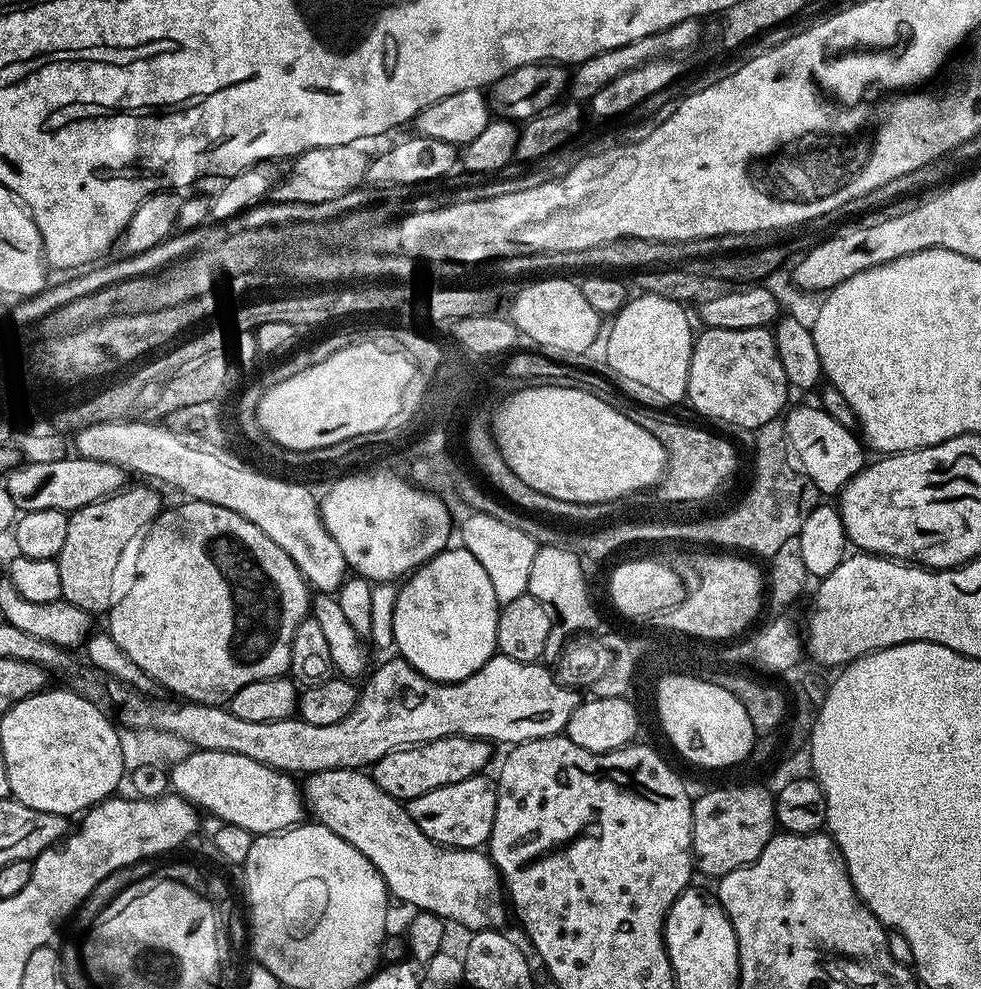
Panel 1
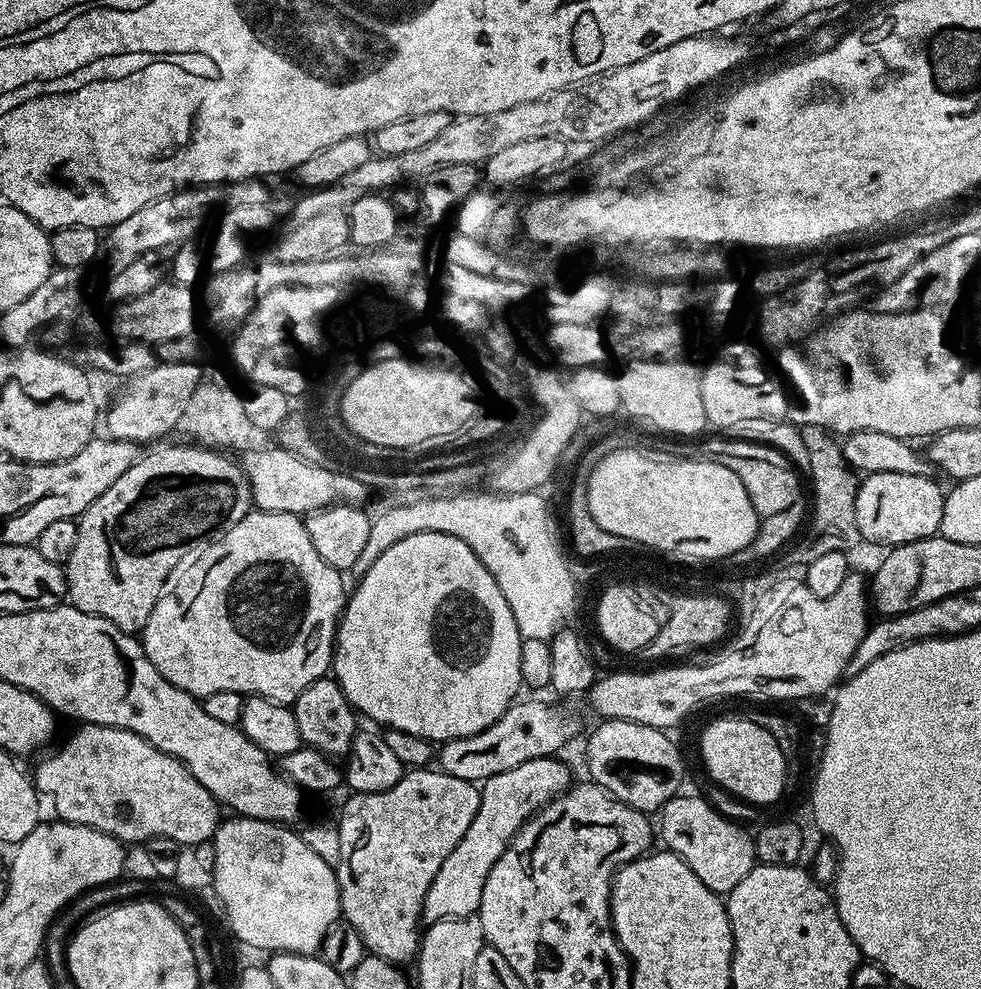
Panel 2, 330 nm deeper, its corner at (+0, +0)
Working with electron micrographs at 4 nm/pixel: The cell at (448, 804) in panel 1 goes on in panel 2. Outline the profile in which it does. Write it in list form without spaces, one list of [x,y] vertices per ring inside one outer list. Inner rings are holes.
[[[425,766],[405,771],[403,778],[394,786],[390,786],[390,790],[358,792],[349,795],[349,800],[345,802],[344,809],[340,812],[340,820],[338,819],[341,836],[341,854],[338,857],[335,870],[336,881],[340,887],[340,911],[343,919],[350,926],[354,926],[354,929],[361,936],[365,949],[371,955],[384,958],[389,960],[391,964],[401,966],[408,966],[411,960],[413,963],[417,959],[422,939],[422,917],[424,915],[426,890],[430,890],[430,882],[434,882],[434,874],[438,874],[438,870],[442,870],[442,862],[446,862],[450,850],[454,850],[454,846],[458,846],[458,842],[462,842],[462,834],[466,834],[466,830],[470,830],[470,822],[474,822],[474,814],[478,814],[478,806],[480,805],[480,788],[473,781],[454,778],[450,773],[443,770],[431,772],[432,770],[431,767]]]

